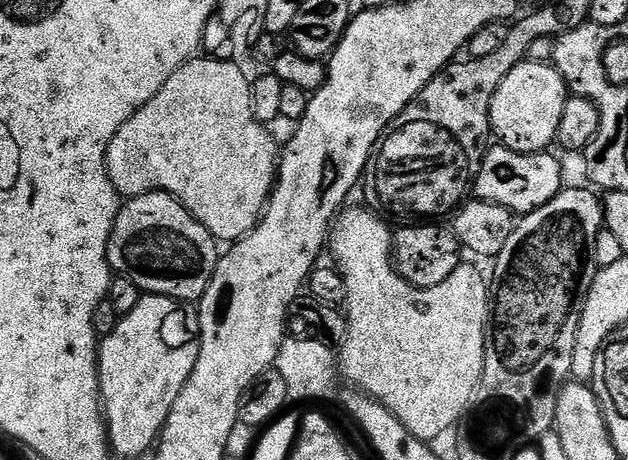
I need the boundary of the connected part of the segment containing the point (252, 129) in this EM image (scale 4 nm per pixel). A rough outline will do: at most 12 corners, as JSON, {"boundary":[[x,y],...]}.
{"boundary":[[193,58],[114,134],[121,197],[249,236],[278,144],[238,63]]}

